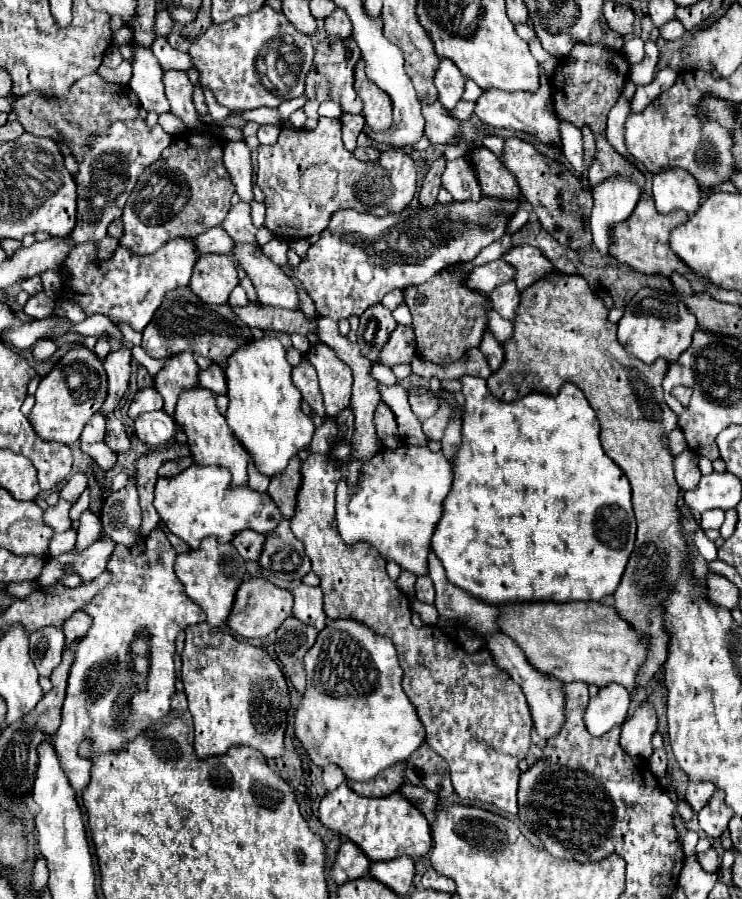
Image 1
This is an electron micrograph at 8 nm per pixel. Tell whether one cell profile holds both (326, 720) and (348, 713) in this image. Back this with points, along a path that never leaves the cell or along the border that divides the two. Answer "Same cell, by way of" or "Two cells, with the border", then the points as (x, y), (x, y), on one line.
Same cell, by way of (337, 714)

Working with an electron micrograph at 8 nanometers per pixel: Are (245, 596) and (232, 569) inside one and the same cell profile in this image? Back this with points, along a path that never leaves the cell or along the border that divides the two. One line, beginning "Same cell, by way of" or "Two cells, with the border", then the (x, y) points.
Two cells, with the border (225, 628), (227, 618), (229, 617), (230, 609), (233, 607), (235, 592), (237, 591), (238, 585), (241, 584), (243, 580), (248, 580), (250, 577)

